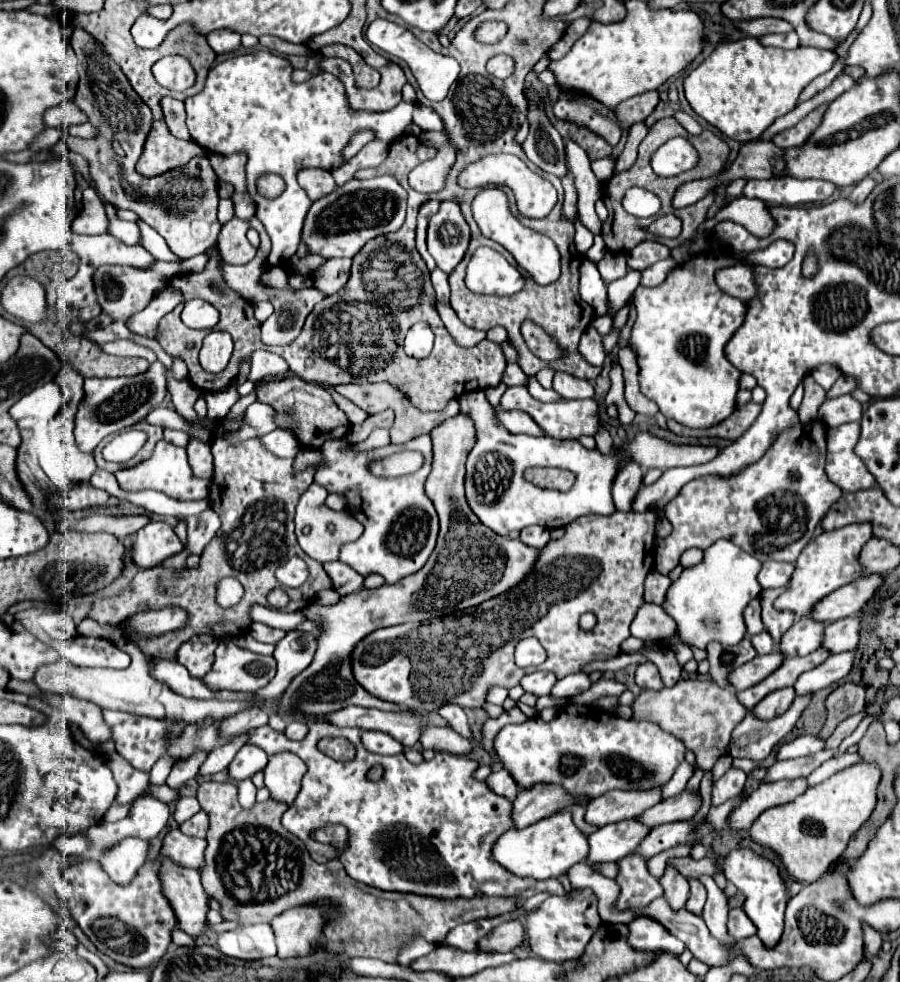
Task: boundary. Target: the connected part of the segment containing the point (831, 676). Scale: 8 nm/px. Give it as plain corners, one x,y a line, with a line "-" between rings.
855,651
831,655
829,659
825,659
825,663
817,665
811,671
805,671
795,683
795,693
799,697
801,695
811,695
819,689
825,689
825,687
841,681
841,677
845,677
851,671
853,657
855,657

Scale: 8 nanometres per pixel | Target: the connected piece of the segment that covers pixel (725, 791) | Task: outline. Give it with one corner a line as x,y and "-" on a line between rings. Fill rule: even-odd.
729,769
715,785
713,785
713,805
721,805
729,799
741,797
745,789
747,775
739,769

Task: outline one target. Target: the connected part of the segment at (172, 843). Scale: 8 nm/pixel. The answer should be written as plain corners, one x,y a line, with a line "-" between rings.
179,829
167,833
161,853
169,855
173,861
181,863
183,867
203,867
203,851
207,847
205,839
187,837

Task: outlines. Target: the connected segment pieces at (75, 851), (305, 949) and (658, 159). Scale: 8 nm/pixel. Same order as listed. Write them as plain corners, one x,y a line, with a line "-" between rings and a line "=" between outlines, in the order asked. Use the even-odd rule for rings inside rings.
73,835
73,837
59,837
55,843
53,843
63,855
81,855
89,843
83,835
=
323,903
293,907
277,915
271,921
277,943
277,957
289,959
309,955
311,943
319,941
321,937
325,911
329,911
329,907
=
673,137
651,157
651,167
661,177
673,177
695,167
695,147
685,137

